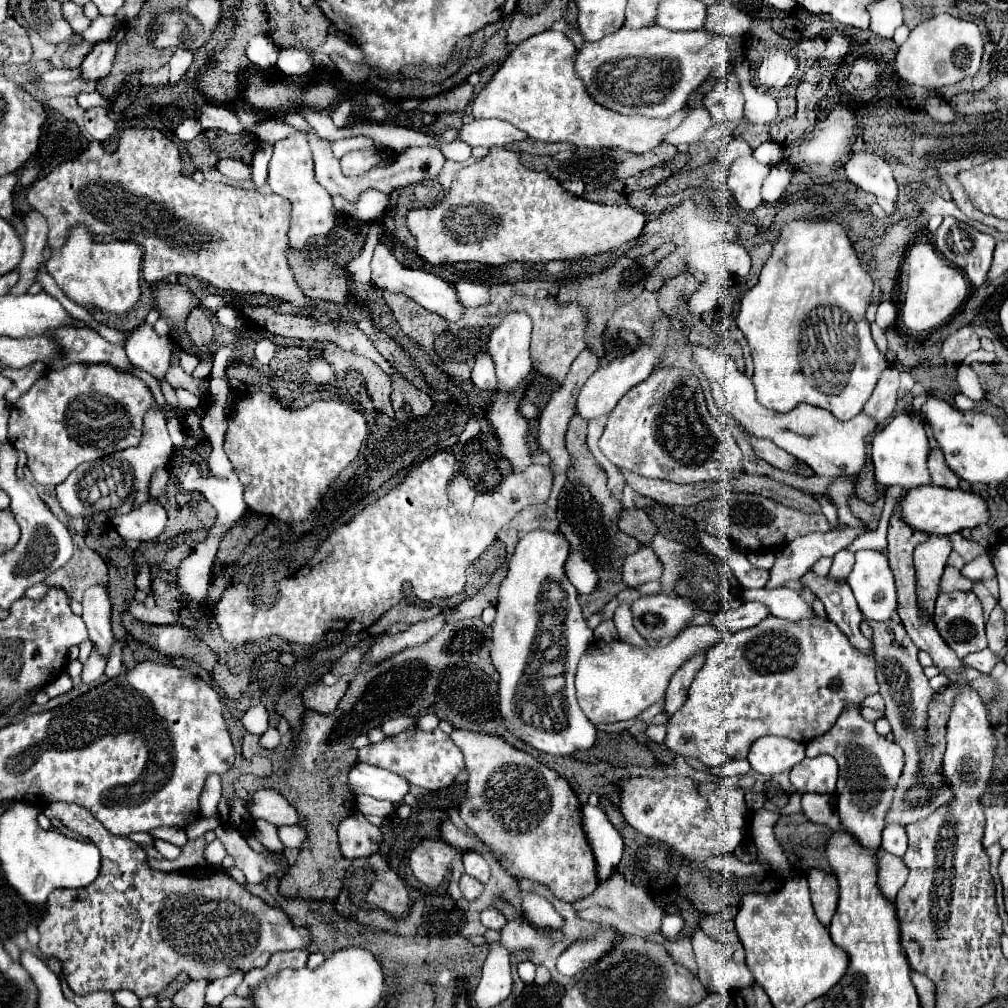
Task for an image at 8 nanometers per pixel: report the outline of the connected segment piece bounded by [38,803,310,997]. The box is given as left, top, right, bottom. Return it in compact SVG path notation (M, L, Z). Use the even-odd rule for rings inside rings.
M52 803L46 805L42 813L48 819L58 817L68 829L90 839L102 853L102 869L96 881L92 881L92 885L84 889L58 889L56 893L52 893L48 897L46 915L38 925L38 947L42 951L42 957L54 957L60 961L70 989L78 995L86 995L92 991L114 993L116 989L128 989L136 995L140 993L138 997L158 995L180 973L186 973L190 979L214 981L220 977L228 977L234 971L246 973L254 967L264 967L274 953L306 949L306 945L310 943L310 933L306 929L296 929L290 923L290 917L280 907L270 907L228 873L214 873L210 877L192 879L182 873L152 871L140 845L136 845L128 837L114 837L112 833L108 833L88 809L72 803Z

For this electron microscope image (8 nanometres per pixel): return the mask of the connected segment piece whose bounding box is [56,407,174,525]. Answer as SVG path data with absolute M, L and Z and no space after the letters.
M160 407L148 409L144 415L144 437L136 449L116 451L108 457L82 463L70 477L56 487L58 501L68 515L82 515L94 521L96 525L104 525L112 521L116 515L130 513L136 505L148 499L150 477L156 467L168 463L172 455L172 441L166 429L166 417Z

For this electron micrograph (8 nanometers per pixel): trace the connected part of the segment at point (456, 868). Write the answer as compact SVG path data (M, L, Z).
M419 841L410 855L410 869L414 877L428 887L436 887L448 877L448 893L454 899L460 899L462 893L458 889L458 879L465 873L462 855L454 851L450 861L450 853L452 849L448 849L444 841Z

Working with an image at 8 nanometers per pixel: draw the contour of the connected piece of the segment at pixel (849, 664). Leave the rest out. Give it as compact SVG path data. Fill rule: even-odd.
M768 615L752 629L736 631L708 649L704 667L696 673L684 707L666 723L668 735L664 743L682 757L694 757L706 767L718 767L728 759L746 759L750 745L764 735L782 735L808 743L824 735L846 705L862 703L872 693L878 693L874 657L858 653L832 621L818 617L788 621Z

